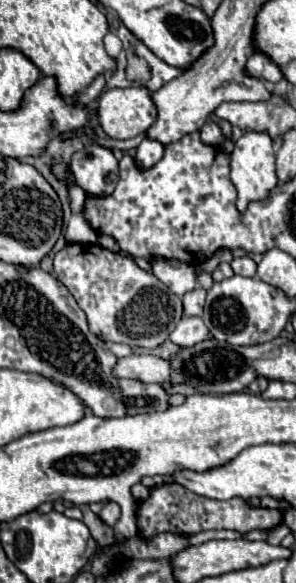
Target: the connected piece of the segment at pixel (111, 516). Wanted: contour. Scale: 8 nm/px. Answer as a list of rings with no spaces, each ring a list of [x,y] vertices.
[[[108,502],[108,504],[104,506],[104,510],[100,512],[100,518],[102,518],[106,524],[114,526],[114,524],[118,522],[118,518],[120,518],[120,506],[118,506],[116,502]]]

